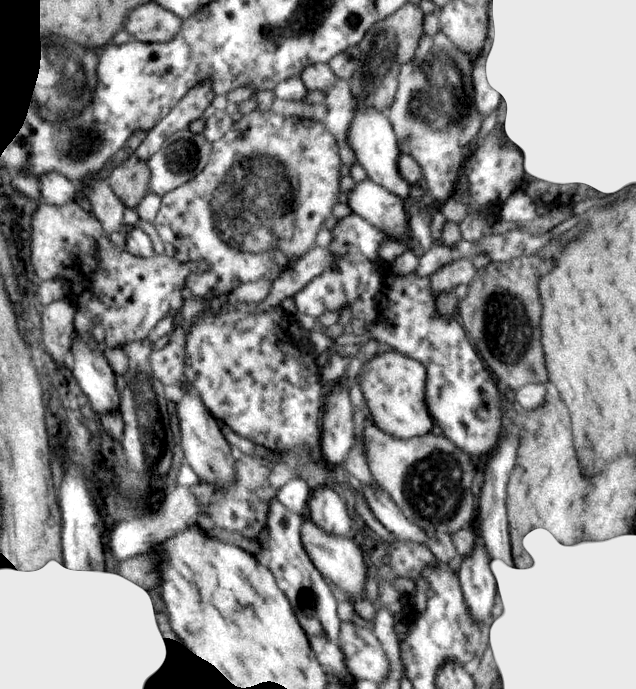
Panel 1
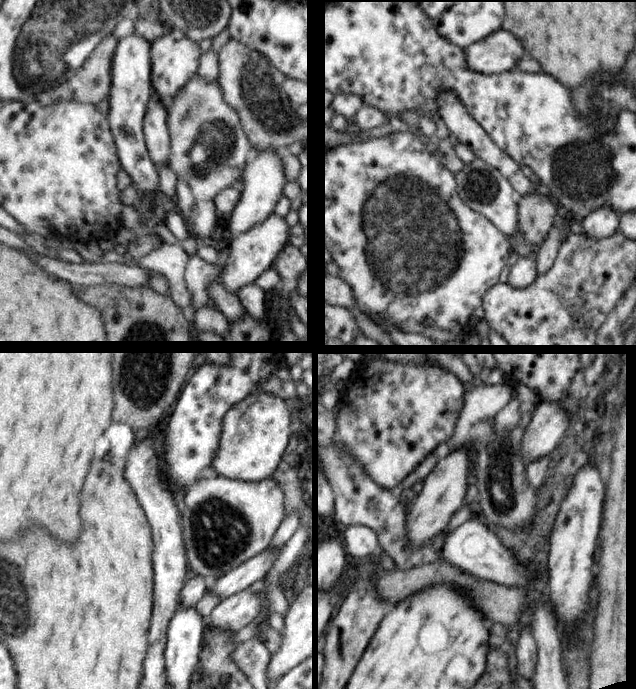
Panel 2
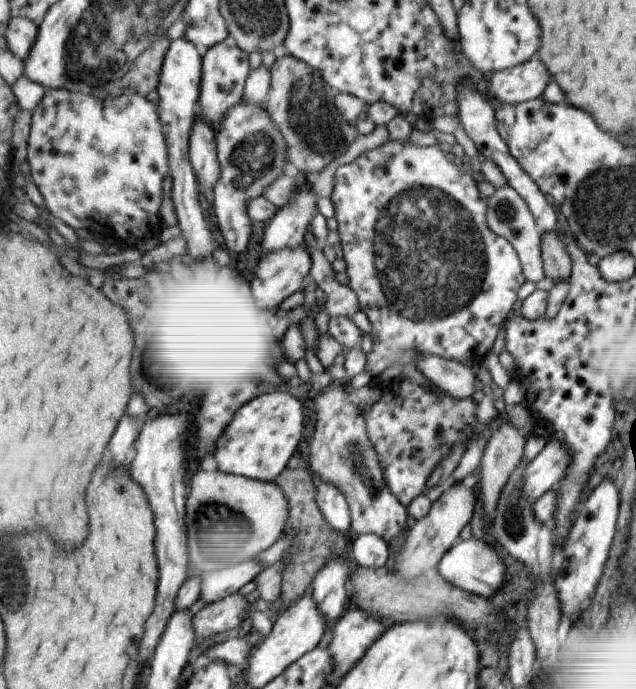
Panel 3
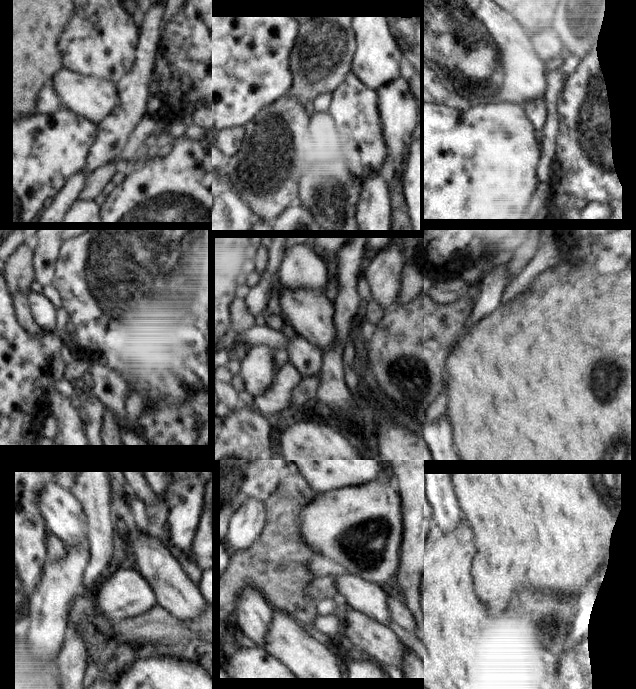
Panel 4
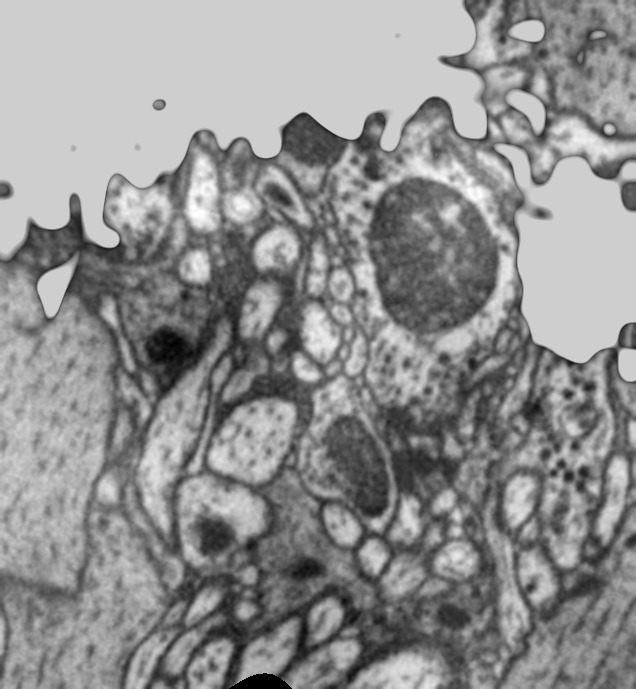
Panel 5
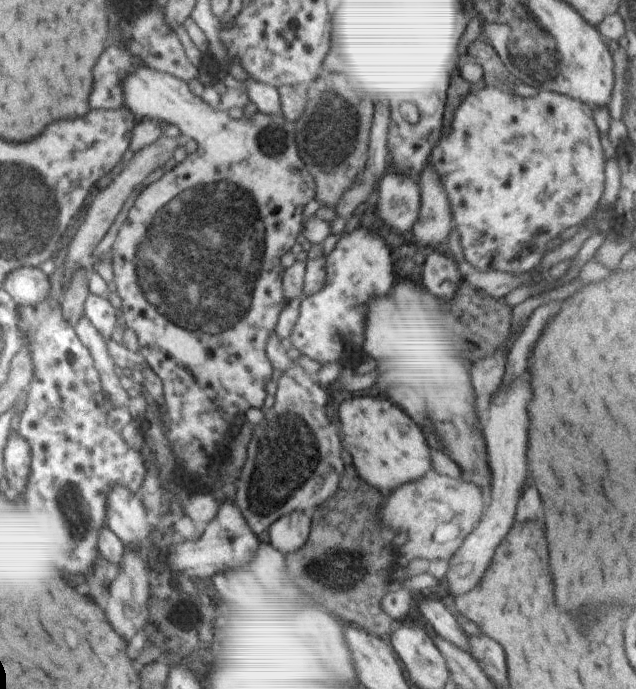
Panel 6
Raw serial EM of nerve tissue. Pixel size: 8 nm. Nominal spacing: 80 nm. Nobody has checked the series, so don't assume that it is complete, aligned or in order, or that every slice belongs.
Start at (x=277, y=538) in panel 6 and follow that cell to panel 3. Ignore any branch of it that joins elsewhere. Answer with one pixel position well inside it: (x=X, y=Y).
(x=331, y=502)

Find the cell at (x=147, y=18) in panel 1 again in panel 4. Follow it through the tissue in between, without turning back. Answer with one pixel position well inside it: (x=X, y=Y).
(x=94, y=98)

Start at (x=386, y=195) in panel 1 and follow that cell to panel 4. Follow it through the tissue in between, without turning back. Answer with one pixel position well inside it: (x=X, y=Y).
(x=311, y=313)

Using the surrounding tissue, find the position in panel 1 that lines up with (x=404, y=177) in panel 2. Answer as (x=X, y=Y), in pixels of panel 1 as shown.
(x=255, y=145)

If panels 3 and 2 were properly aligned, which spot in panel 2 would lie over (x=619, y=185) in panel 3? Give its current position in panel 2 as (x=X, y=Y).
(x=595, y=149)

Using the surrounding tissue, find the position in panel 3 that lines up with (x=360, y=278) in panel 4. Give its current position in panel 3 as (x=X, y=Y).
(x=222, y=249)

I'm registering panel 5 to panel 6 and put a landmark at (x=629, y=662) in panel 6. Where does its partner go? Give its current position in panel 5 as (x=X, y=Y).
(x=6, y=662)

